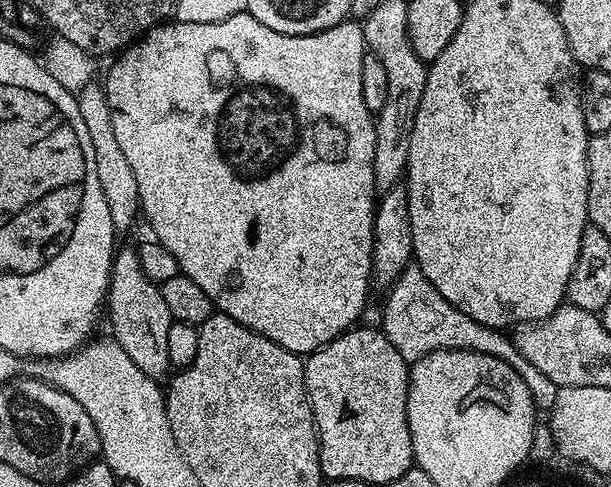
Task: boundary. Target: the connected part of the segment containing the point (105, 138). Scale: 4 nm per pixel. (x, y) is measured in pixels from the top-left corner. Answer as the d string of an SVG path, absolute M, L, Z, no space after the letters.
M97 84L87 85L78 94L77 100L81 119L85 119L85 127L89 130L89 139L93 143L93 155L97 159L97 179L101 179L101 191L105 191L105 203L109 203L109 216L113 219L116 231L127 229L140 216L139 192L137 178L133 176L133 167L125 159L121 146L117 144L117 135L113 132L111 108L107 102L107 94Z

